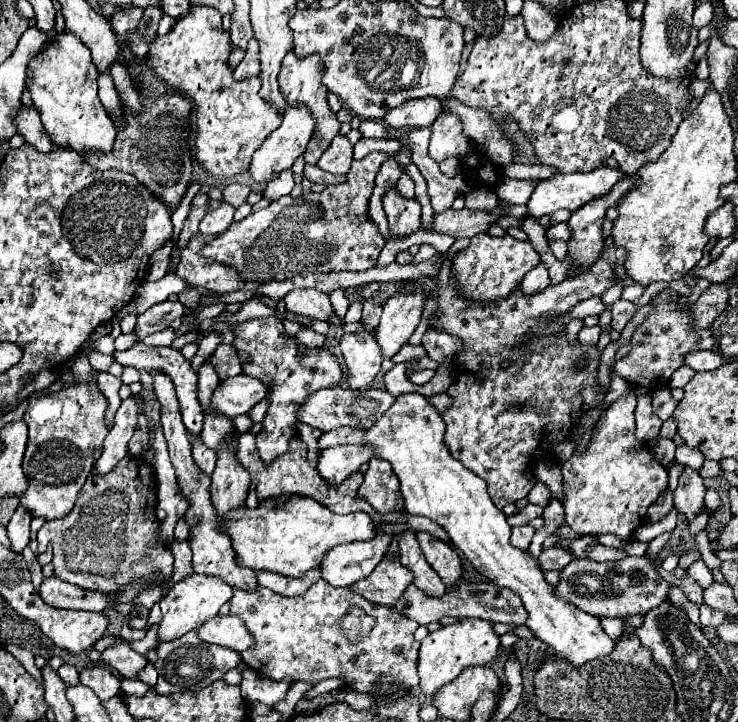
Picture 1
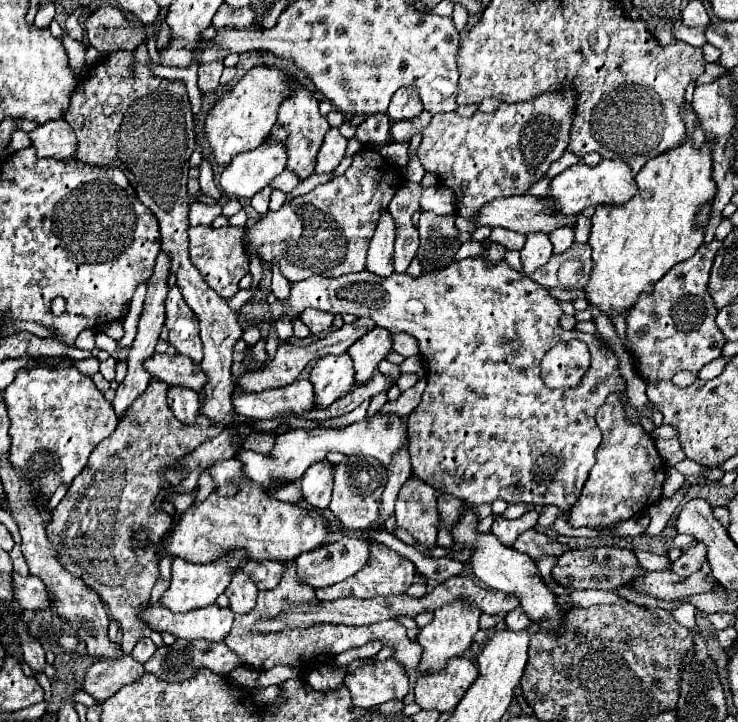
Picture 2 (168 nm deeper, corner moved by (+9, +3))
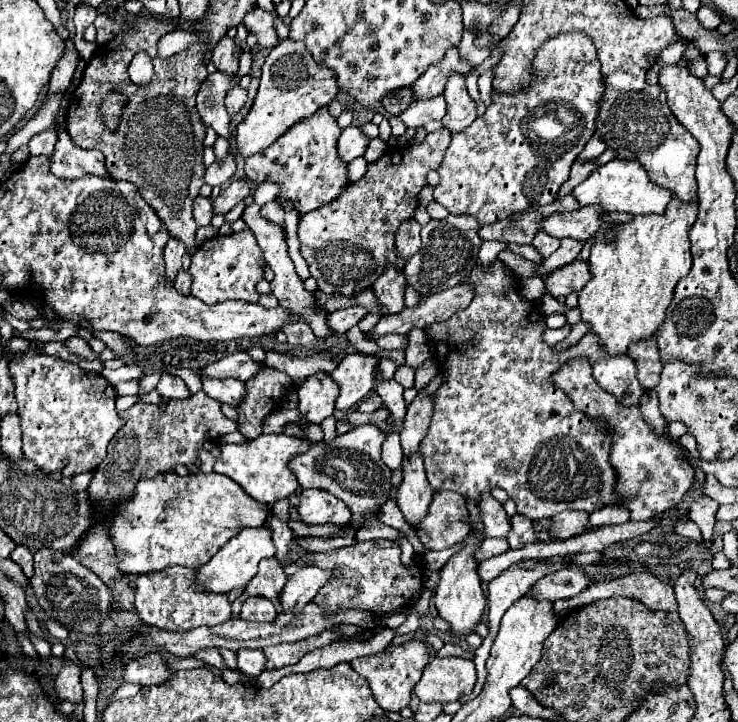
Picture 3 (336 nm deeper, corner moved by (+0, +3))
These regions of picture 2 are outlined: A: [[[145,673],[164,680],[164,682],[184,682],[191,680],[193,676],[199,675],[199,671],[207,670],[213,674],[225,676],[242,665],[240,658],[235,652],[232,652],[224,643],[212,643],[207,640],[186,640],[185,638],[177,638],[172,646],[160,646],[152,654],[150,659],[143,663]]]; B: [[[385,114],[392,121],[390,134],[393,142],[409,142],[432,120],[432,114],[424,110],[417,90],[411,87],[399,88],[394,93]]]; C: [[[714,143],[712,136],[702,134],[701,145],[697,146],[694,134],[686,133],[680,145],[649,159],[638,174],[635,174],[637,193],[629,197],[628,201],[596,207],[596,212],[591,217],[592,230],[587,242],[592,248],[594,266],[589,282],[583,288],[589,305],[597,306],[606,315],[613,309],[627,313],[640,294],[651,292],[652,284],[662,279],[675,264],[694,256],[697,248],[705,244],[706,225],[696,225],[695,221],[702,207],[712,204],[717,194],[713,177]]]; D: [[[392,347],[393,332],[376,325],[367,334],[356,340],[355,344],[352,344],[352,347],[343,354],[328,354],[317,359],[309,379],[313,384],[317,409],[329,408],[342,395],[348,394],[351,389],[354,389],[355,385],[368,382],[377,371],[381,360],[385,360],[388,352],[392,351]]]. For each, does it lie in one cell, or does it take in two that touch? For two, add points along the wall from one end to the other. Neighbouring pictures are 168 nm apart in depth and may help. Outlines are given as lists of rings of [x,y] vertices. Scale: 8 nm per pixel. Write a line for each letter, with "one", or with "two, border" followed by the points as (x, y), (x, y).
A: one
B: two, border (424, 110), (412, 119), (399, 119), (392, 122)
C: one
D: two, border (348, 351), (347, 353), (351, 358), (354, 368), (354, 379), (357, 384)

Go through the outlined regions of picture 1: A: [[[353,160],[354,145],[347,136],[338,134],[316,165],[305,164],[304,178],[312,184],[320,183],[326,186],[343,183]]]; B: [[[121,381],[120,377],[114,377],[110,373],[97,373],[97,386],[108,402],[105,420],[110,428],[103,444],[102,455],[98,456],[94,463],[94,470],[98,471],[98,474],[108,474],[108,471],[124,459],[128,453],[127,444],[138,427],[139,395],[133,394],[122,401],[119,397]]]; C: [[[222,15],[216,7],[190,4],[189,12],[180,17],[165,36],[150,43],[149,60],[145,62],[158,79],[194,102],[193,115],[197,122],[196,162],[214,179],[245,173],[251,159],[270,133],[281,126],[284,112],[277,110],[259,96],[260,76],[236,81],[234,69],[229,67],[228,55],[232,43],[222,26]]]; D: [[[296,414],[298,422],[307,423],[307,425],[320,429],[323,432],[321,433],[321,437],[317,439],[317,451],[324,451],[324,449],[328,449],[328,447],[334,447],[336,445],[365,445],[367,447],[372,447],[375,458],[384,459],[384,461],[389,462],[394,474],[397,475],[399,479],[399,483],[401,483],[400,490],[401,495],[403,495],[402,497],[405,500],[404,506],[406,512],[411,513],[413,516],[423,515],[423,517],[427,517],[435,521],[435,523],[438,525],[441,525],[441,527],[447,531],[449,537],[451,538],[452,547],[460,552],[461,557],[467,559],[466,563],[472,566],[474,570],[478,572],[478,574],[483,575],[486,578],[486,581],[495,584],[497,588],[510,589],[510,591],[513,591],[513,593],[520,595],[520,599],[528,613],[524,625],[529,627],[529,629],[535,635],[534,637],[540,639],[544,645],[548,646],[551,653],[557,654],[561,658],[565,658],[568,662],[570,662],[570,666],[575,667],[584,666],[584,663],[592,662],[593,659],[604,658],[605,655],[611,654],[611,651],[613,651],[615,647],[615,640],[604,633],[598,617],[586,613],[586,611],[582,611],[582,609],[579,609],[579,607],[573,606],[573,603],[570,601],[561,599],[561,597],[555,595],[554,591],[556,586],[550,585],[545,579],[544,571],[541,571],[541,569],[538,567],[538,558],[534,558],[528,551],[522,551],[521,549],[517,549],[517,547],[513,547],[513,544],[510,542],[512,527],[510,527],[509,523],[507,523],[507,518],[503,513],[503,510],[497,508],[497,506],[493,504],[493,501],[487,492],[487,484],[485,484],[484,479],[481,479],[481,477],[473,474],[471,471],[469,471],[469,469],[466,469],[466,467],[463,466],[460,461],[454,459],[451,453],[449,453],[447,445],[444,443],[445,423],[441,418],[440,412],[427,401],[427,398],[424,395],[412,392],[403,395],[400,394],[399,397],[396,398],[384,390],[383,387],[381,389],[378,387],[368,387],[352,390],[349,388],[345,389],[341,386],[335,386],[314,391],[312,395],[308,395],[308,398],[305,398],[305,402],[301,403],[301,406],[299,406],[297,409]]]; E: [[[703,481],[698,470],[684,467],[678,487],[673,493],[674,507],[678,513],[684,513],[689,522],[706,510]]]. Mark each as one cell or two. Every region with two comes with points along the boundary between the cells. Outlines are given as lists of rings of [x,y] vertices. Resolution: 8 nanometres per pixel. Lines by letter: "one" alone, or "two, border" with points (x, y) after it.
A: two, border (316, 165), (329, 173), (345, 175)
B: two, border (121, 400), (114, 412), (111, 428)
C: one
D: two, border (396, 398), (390, 407), (367, 428), (344, 425), (323, 432)
E: one

